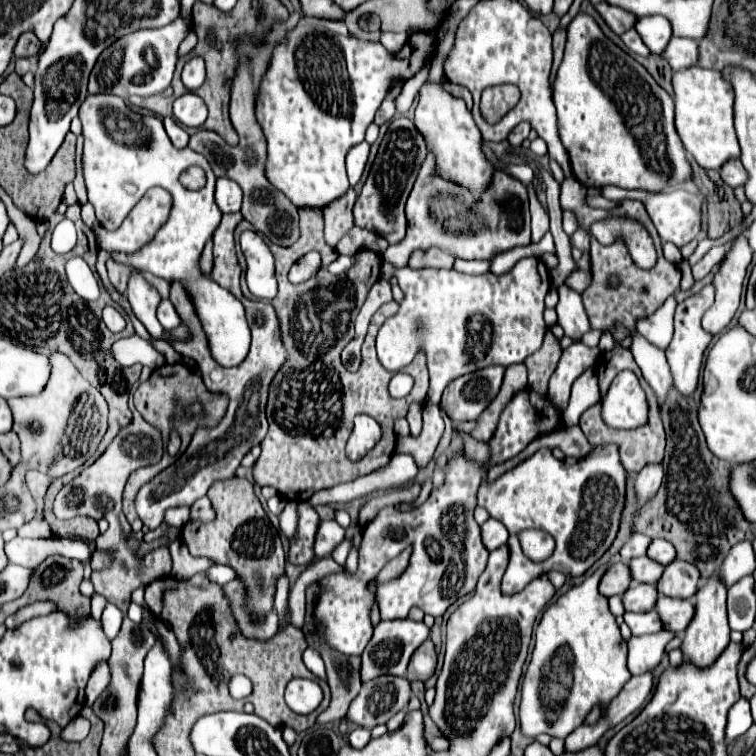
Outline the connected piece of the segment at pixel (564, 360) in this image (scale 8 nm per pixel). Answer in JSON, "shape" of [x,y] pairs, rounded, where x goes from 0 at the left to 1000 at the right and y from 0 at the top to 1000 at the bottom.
{"shape":[[[758,454],[755,459],[745,462],[745,470],[739,475],[739,483],[734,493],[726,501],[726,528],[739,538],[742,544],[753,533],[753,515],[758,504],[787,480],[792,472],[792,462],[782,462],[771,454]]]}

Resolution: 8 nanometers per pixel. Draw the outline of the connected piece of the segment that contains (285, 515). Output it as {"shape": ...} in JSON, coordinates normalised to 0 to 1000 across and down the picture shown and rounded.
{"shape":[[[380,665],[377,676],[374,676],[372,684],[369,684],[369,689],[372,689],[372,702],[374,702],[382,713],[388,713],[388,708],[390,708],[390,681],[393,681],[393,665]]]}

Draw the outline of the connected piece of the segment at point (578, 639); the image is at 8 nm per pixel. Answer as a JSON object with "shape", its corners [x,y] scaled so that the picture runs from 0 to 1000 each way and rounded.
{"shape":[[[803,747],[790,753],[769,774],[755,776],[731,800],[726,800],[708,832],[708,858],[702,864],[702,874],[689,909],[687,954],[692,970],[700,970],[705,975],[713,970],[724,970],[729,975],[747,978],[755,967],[771,959],[776,943],[787,930],[803,933],[835,898],[835,890],[829,885],[829,851],[824,848],[813,816],[803,803],[803,790],[792,787],[790,779],[798,753],[803,753]]]}

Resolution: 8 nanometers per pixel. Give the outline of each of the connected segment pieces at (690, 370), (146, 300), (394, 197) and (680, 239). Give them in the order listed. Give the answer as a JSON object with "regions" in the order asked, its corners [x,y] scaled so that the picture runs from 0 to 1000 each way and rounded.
{"regions":[[[[933,377],[925,388],[909,393],[893,409],[893,443],[890,443],[888,454],[885,454],[885,459],[880,462],[880,470],[882,470],[885,485],[888,485],[888,496],[890,496],[893,512],[903,522],[917,522],[917,517],[922,515],[925,488],[927,488],[927,478],[930,478],[930,464],[940,454],[940,440],[935,440],[927,433],[927,419],[940,406],[943,396],[946,396],[946,382],[940,377]]],[[[173,358],[171,364],[171,374],[168,374],[168,385],[165,393],[171,396],[176,414],[181,417],[181,422],[192,430],[192,435],[197,438],[197,443],[202,448],[213,448],[216,446],[216,433],[213,427],[208,427],[205,422],[205,411],[208,403],[213,398],[210,388],[189,369],[189,364],[184,358]]],[[[522,157],[515,165],[515,171],[501,192],[501,200],[491,218],[485,239],[470,266],[467,290],[470,290],[472,300],[496,306],[499,311],[509,313],[515,319],[515,324],[533,319],[536,300],[538,300],[536,266],[541,261],[541,253],[549,242],[549,234],[554,229],[554,221],[557,221],[562,205],[565,205],[565,197],[562,197],[560,181],[549,173],[549,165],[541,157]]],[[[893,250],[885,255],[882,253],[880,255],[829,253],[829,263],[845,263],[853,271],[874,319],[888,319],[896,327],[901,327],[901,324],[911,321],[914,316],[919,316],[925,303],[927,303],[927,271],[930,271],[930,266],[906,250]]]]}

